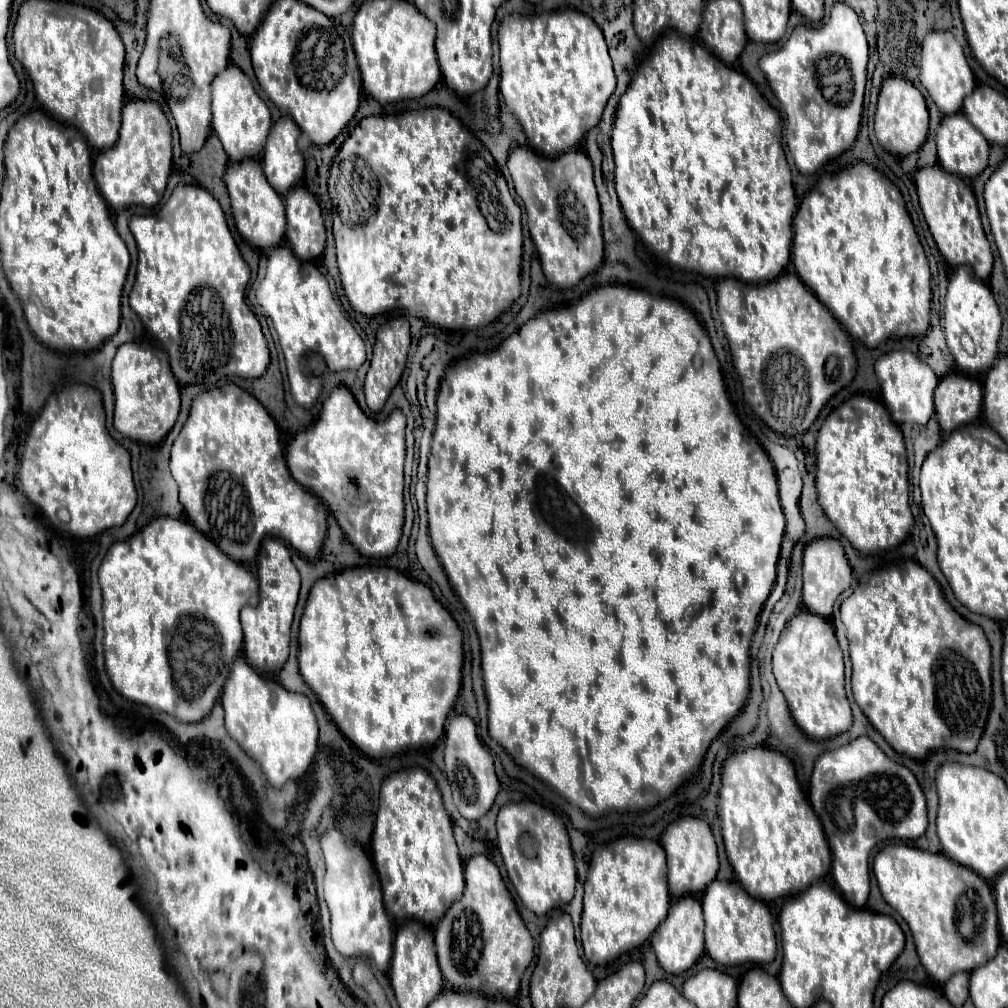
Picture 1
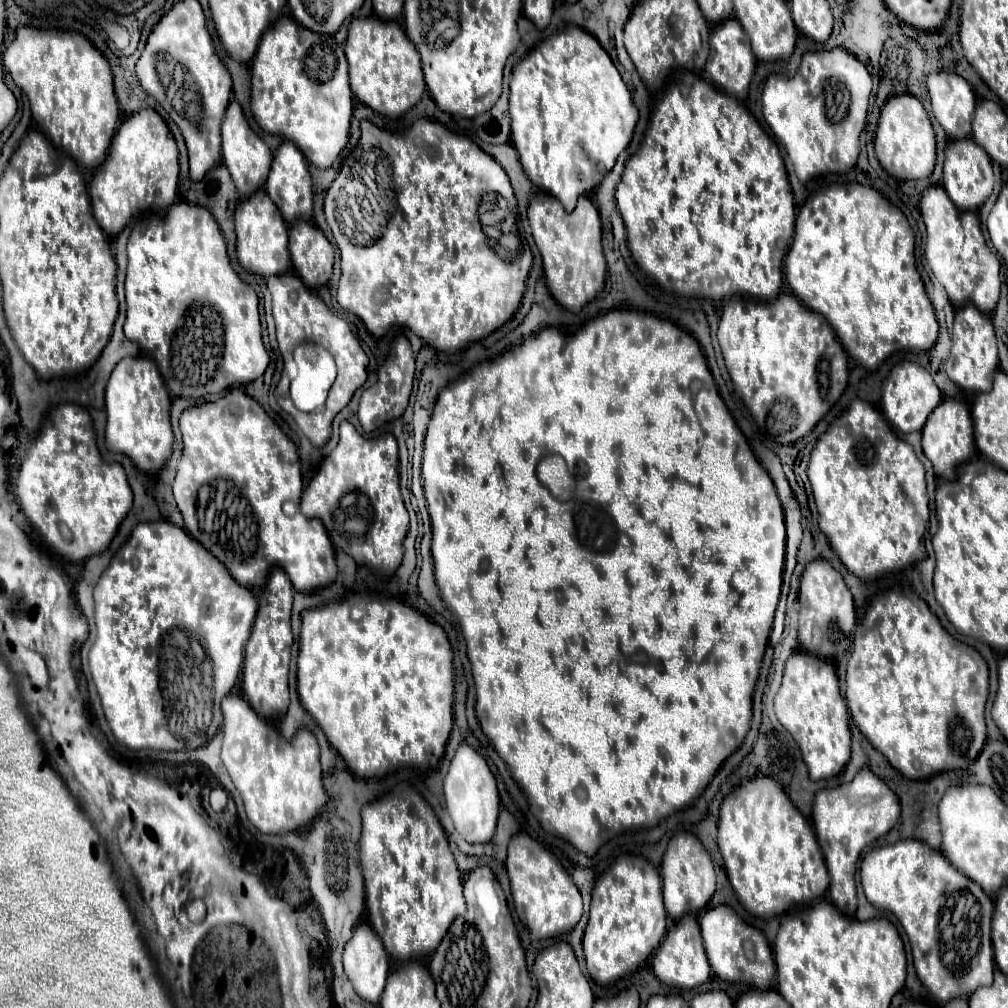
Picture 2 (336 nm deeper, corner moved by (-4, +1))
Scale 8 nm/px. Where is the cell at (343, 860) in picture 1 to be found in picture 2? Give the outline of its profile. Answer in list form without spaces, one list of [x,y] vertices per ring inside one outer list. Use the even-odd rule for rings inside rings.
[[[364,923],[354,929],[352,939],[346,943],[344,971],[356,993],[378,1005],[390,973],[390,957],[378,935]]]

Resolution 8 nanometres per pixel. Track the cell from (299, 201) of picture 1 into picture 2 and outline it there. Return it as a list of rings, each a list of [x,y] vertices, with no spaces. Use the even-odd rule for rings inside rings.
[[[310,221],[292,223],[290,255],[294,271],[312,291],[330,281],[334,267],[334,249],[314,223]]]

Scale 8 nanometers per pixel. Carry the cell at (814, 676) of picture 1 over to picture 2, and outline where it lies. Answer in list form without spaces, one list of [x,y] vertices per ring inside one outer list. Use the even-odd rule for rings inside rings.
[[[794,653],[786,661],[782,685],[774,697],[774,713],[798,743],[812,781],[830,779],[844,771],[852,753],[850,719],[830,661],[808,653]]]

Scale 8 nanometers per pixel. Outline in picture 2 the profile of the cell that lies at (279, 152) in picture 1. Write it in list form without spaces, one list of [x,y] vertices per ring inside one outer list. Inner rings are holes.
[[[284,141],[278,147],[274,161],[272,161],[272,171],[266,181],[266,193],[270,195],[270,199],[274,201],[280,215],[286,219],[286,223],[294,223],[298,219],[312,221],[312,181],[306,169],[306,159],[292,141]],[[302,199],[304,199],[304,207],[300,205]]]

